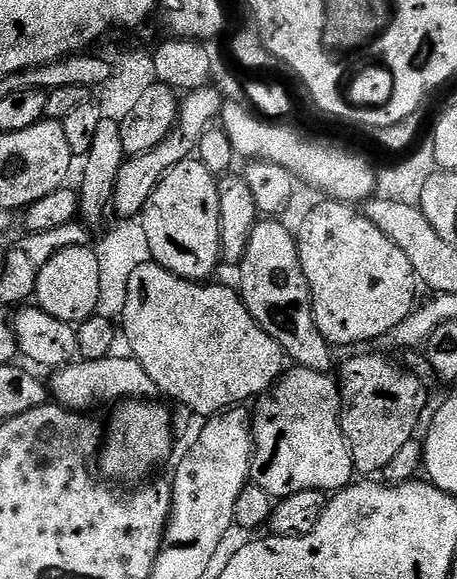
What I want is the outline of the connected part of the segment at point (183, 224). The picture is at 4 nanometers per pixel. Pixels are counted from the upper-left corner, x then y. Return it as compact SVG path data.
M188 160L177 164L157 184L153 196L145 204L141 215L141 223L145 228L151 257L159 266L164 266L169 272L187 278L190 282L206 283L207 278L218 266L221 266L221 216L219 215L219 184L216 175L205 168L197 160Z

